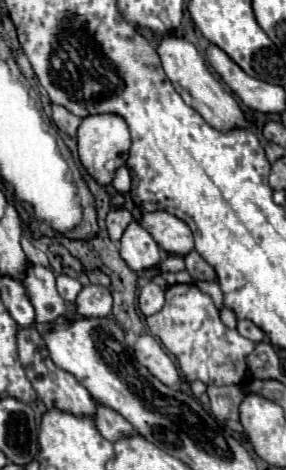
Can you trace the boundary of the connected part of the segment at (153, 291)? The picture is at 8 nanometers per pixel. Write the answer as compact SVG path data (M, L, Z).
M154 282L146 284L146 286L140 290L138 306L140 306L140 310L142 310L144 316L152 316L152 314L160 312L162 306L164 306L164 290L162 290L160 286L156 286Z

